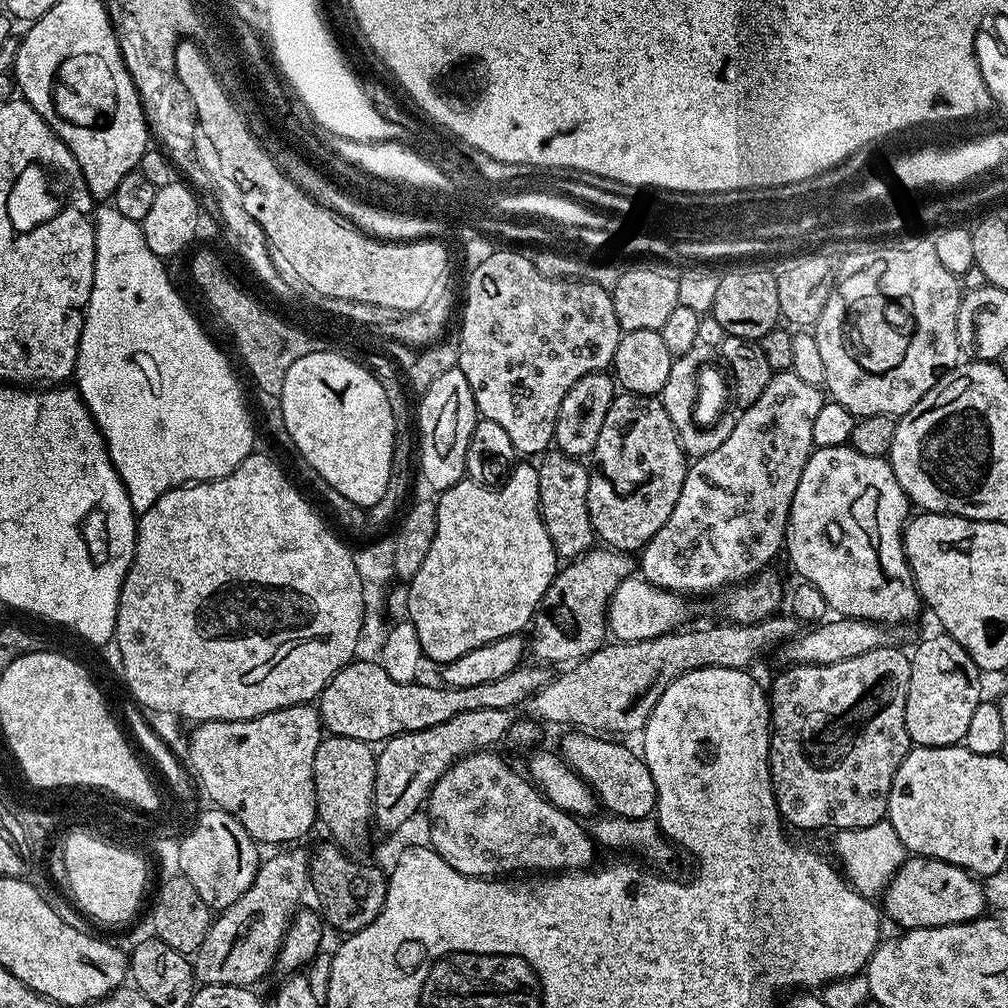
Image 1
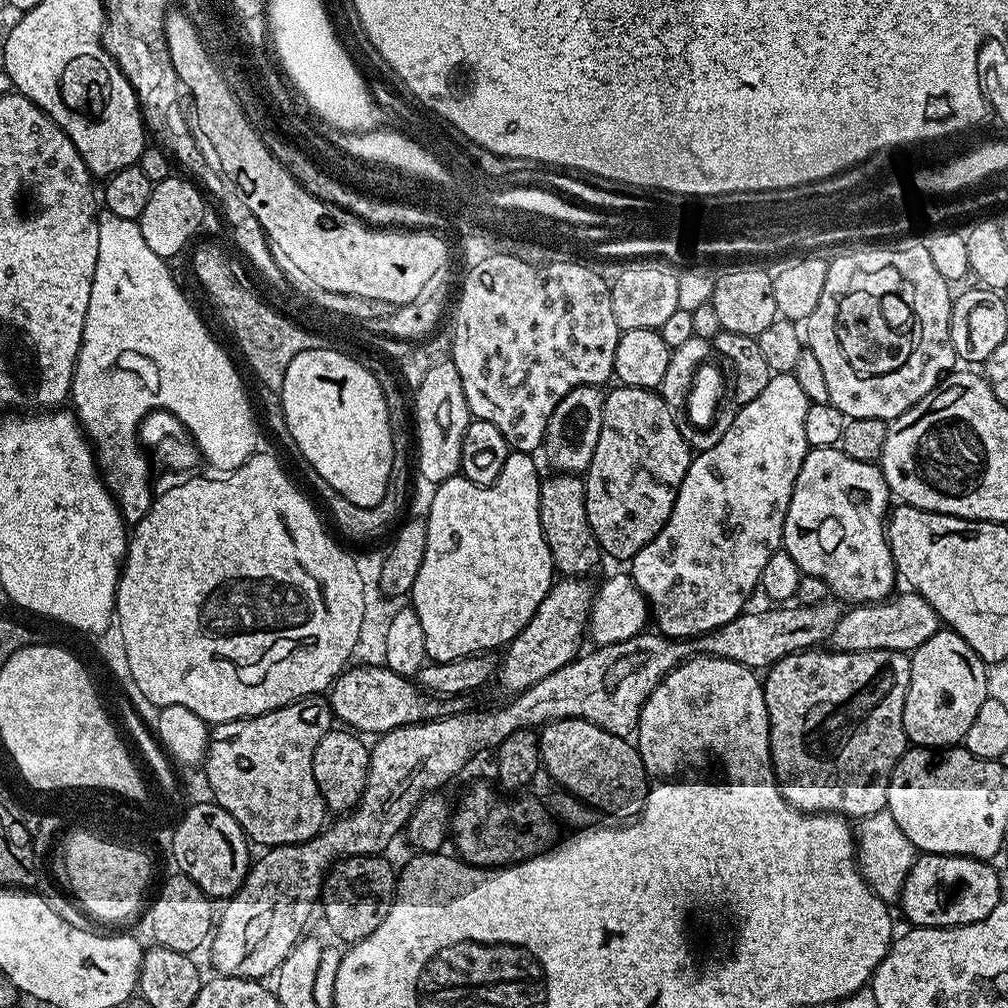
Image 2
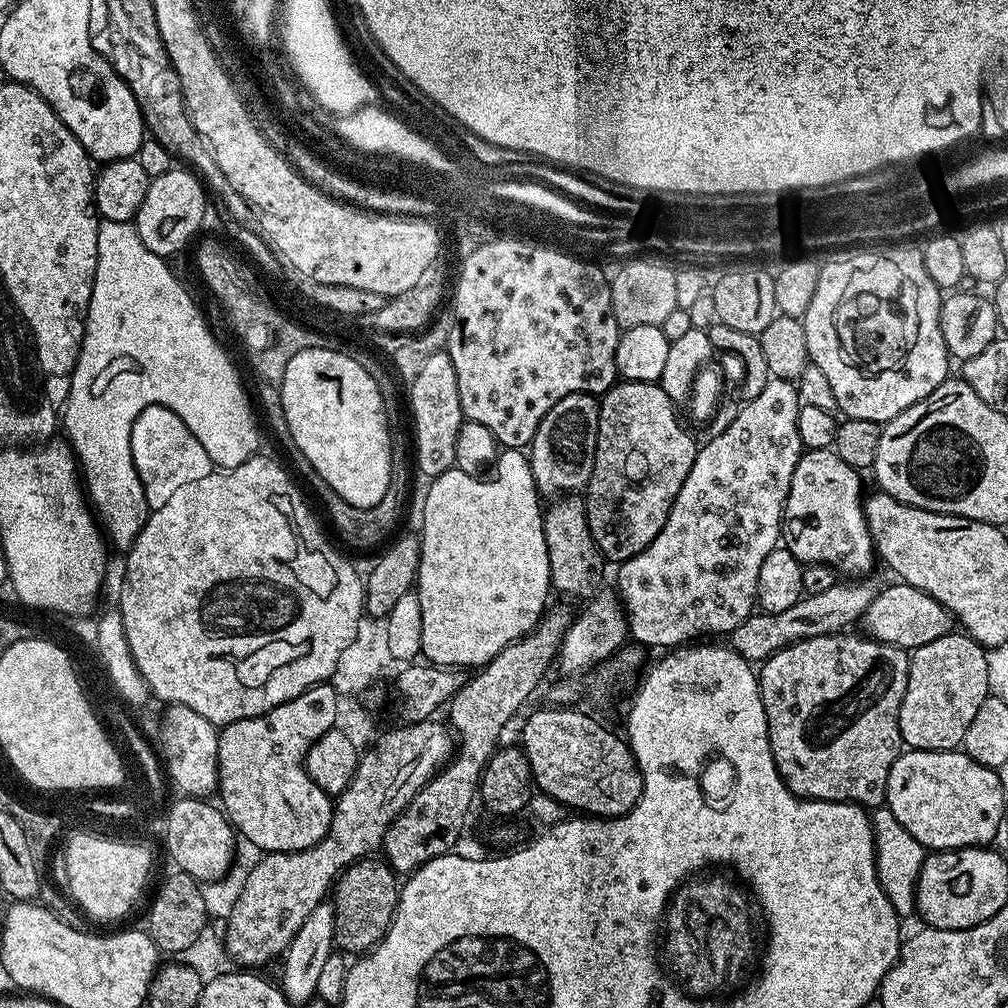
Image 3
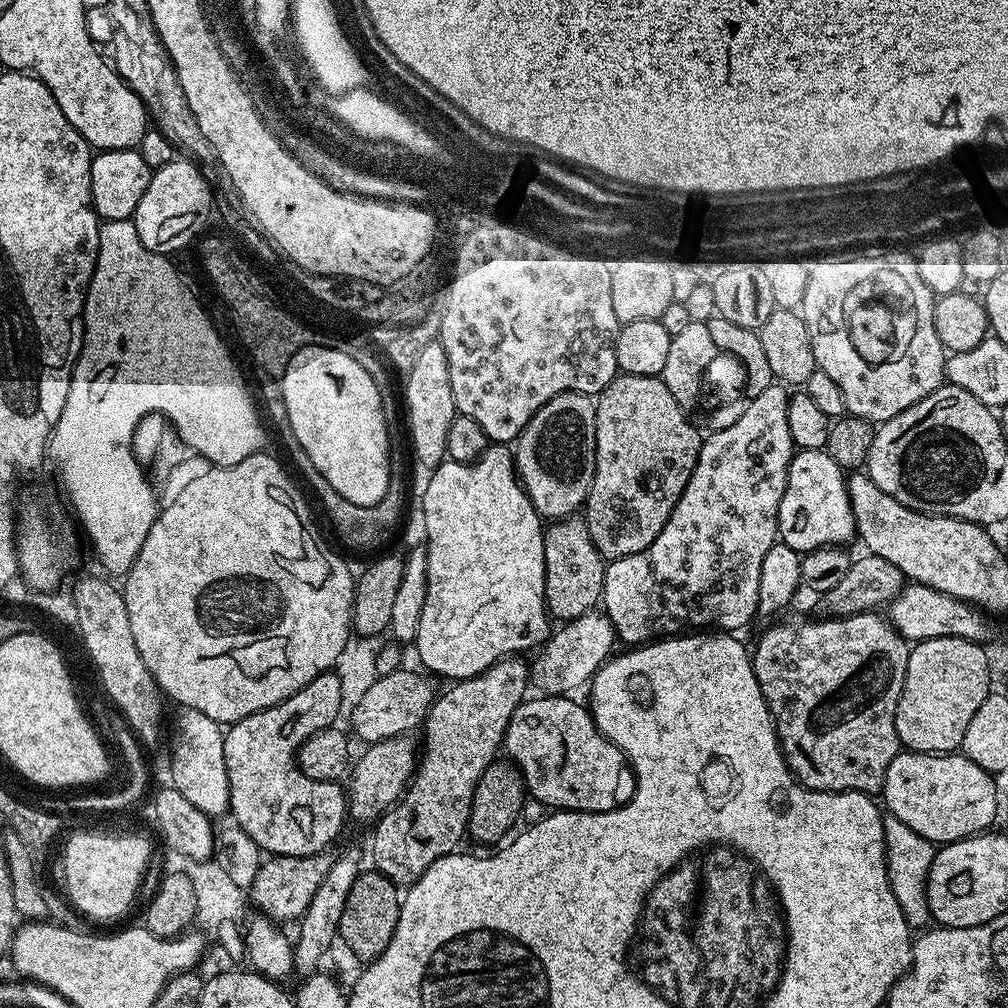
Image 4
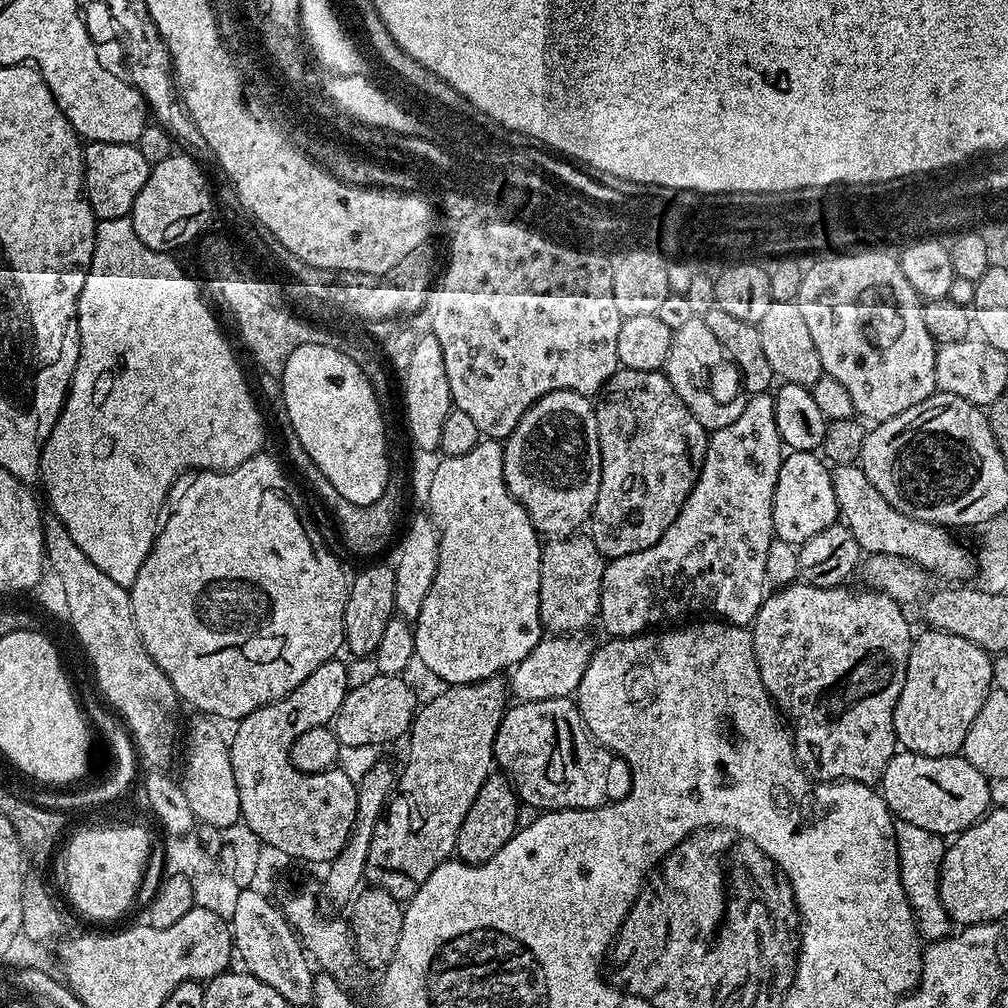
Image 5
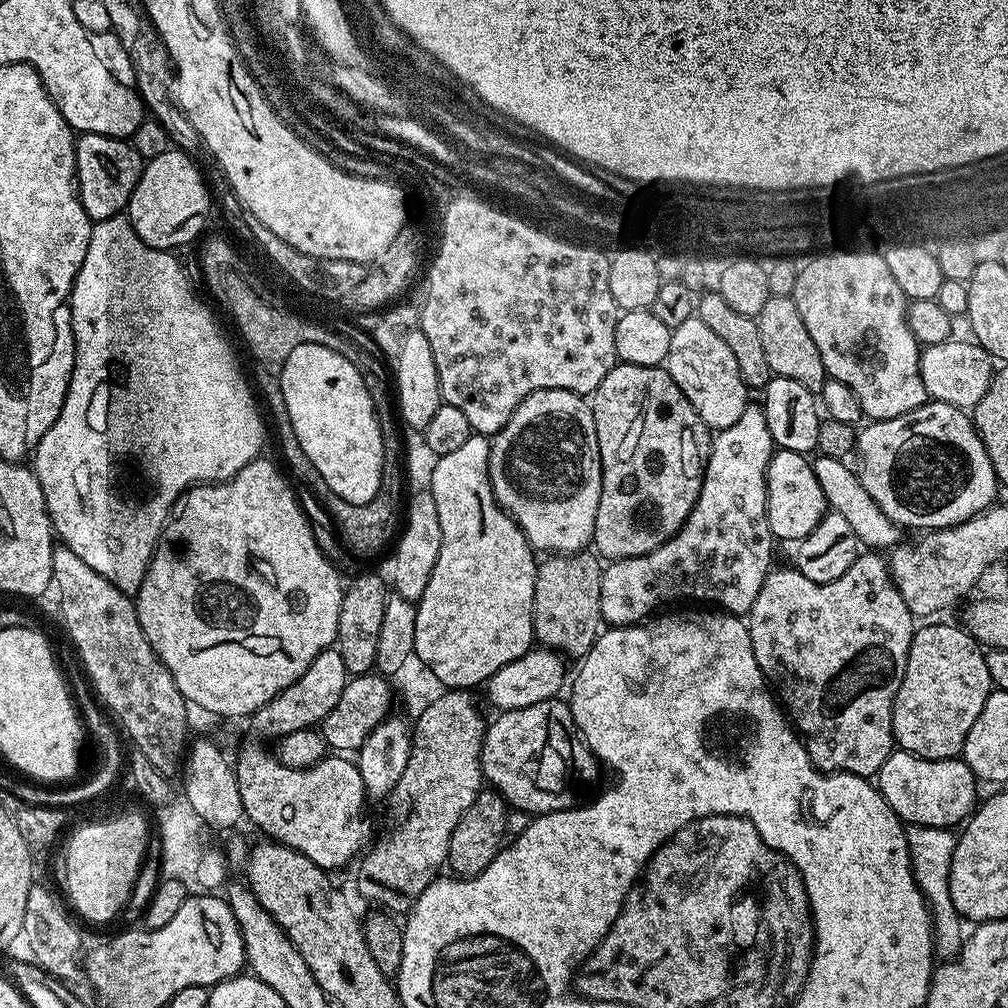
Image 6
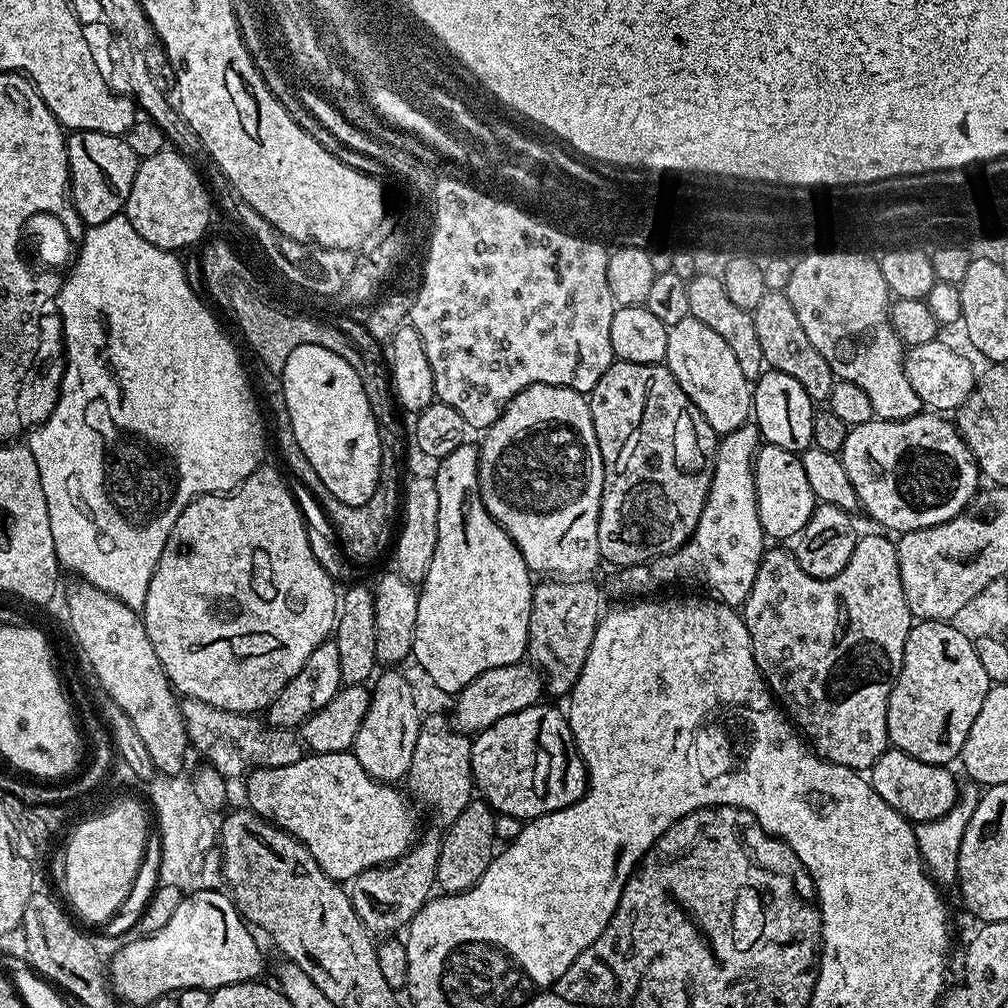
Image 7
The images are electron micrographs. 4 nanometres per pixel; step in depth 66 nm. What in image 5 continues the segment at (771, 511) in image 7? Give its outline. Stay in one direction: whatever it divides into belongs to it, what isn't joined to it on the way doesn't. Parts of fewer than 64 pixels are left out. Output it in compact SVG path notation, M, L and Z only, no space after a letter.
M789 451L778 470L778 486L774 490L774 526L777 541L799 546L814 534L837 523L838 513L829 465L816 452Z

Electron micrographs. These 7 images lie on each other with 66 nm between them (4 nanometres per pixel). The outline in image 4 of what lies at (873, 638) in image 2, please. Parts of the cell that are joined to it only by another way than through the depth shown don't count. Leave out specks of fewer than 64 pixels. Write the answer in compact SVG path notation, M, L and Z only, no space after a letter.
M915 582L905 583L900 595L895 596L887 605L886 616L901 636L909 642L919 642L930 638L966 638L984 646L994 636L992 624L987 620L989 617L981 609L950 594L942 594L930 586Z

